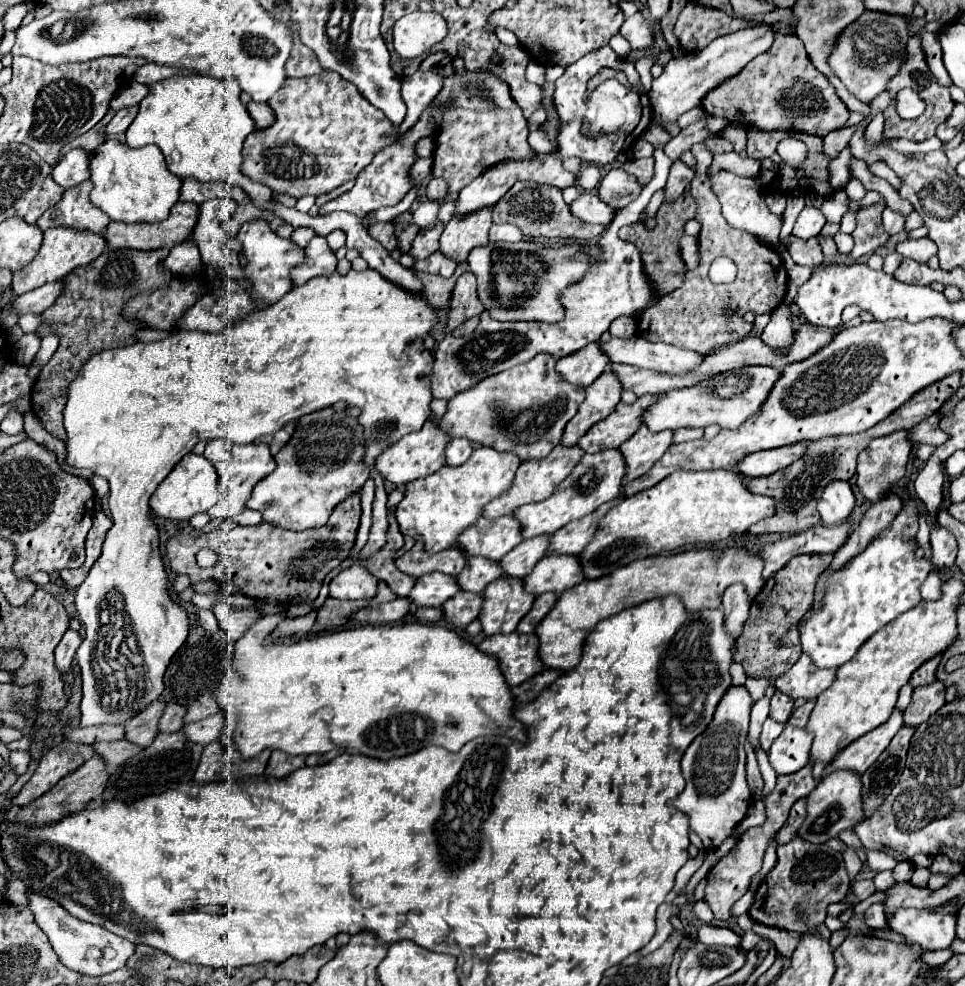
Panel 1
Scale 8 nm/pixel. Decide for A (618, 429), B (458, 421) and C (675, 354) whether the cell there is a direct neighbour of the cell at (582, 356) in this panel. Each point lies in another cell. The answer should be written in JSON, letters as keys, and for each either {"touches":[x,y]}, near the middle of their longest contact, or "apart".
{"A":"apart","B":{"touches":[566,380]},"C":{"touches":[603,353]}}

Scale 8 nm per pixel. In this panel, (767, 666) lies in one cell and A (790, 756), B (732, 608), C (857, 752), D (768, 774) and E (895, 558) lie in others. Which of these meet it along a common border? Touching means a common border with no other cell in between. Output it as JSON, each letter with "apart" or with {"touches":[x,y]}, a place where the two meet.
{"A":"apart","B":{"touches":[746,619]},"C":"apart","D":"apart","E":{"touches":[797,632]}}

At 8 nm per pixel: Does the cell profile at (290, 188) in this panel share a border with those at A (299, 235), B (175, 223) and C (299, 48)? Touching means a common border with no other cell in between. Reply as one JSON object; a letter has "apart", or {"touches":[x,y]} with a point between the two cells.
{"A":"apart","B":"apart","C":{"touches":[304,76]}}

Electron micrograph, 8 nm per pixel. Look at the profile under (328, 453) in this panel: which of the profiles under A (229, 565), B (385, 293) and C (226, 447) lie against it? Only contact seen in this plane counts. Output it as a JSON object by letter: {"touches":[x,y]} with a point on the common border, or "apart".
{"A":{"touches":[313,527]},"B":{"touches":[364,446]},"C":{"touches":[260,480]}}

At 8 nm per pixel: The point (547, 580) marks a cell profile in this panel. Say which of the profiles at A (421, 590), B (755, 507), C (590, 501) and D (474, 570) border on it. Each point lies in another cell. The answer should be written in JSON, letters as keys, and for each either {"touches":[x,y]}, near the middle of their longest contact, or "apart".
{"A":"apart","B":{"touches":[580,567]},"C":"apart","D":"apart"}

